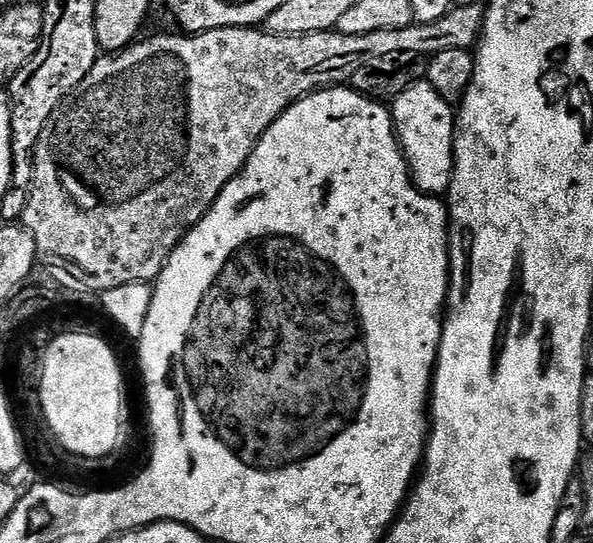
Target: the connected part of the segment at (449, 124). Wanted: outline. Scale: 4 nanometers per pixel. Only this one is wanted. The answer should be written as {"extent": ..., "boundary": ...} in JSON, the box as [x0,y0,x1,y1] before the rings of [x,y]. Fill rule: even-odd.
{"extent":[389,81,455,196],"boundary":[[[426,81],[409,85],[405,93],[398,95],[389,107],[391,119],[395,123],[395,135],[399,139],[399,149],[407,161],[411,182],[424,195],[446,196],[451,187],[455,168],[455,117],[452,104],[447,103]]]}

